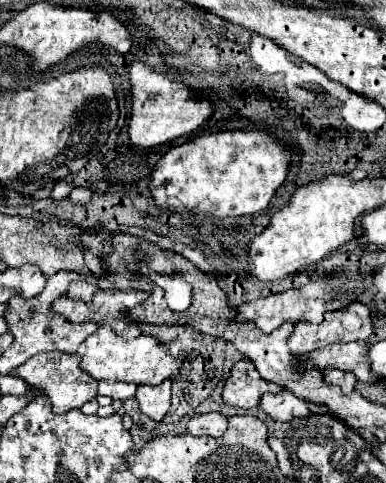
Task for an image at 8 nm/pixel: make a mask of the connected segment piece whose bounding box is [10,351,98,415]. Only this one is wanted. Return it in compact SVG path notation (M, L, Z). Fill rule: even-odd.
M52 351L52 353L42 353L40 361L30 361L30 363L12 369L10 373L21 379L26 379L30 385L40 385L40 389L44 389L46 397L52 401L54 413L62 415L72 409L80 409L84 403L88 403L90 399L96 397L98 381L80 369L80 361L82 359L78 355L66 355L66 353Z

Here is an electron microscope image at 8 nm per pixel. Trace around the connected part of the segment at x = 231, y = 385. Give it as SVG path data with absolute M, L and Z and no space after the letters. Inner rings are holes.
M242 359L232 367L230 377L222 391L222 399L226 405L240 407L240 409L252 409L260 403L260 397L268 391L278 393L282 391L282 387L260 379L254 363L250 359Z

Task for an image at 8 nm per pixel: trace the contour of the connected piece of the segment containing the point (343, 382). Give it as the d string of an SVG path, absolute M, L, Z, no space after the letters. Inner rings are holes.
M328 367L328 371L324 373L324 379L332 385L338 385L344 393L354 391L354 387L356 387L356 377L350 371L340 371L336 367Z

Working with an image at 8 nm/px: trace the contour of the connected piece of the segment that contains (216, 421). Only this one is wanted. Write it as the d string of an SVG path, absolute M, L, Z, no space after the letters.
M204 413L204 415L190 419L190 423L188 423L190 435L222 437L226 429L228 429L228 417L222 413Z

